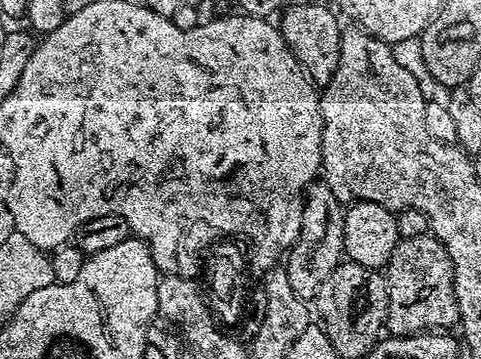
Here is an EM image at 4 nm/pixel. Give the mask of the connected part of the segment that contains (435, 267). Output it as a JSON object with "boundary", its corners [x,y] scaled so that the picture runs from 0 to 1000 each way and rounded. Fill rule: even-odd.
{"boundary":[[[894,652],[867,663],[836,663],[817,696],[813,724],[800,749],[805,772],[805,855],[802,922],[815,936],[859,936],[867,925],[900,925],[929,919],[954,903],[954,855],[946,827],[946,744],[925,696],[925,685],[906,657]]]}

